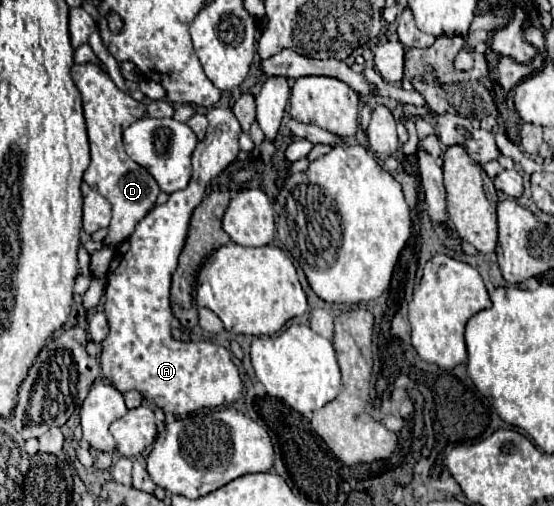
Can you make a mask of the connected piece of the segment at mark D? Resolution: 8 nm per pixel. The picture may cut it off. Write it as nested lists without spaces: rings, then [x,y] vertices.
[[[97,63],[73,65],[71,77],[83,97],[83,109],[91,145],[91,165],[87,167],[83,181],[93,189],[97,189],[113,205],[113,219],[105,241],[111,247],[115,247],[133,233],[135,225],[153,209],[155,199],[159,195],[159,185],[155,183],[155,179],[149,175],[147,169],[129,159],[121,141],[121,133],[125,131],[125,127],[129,127],[131,123],[135,123],[145,115],[145,105],[123,93],[111,81],[109,73],[103,71]]]

